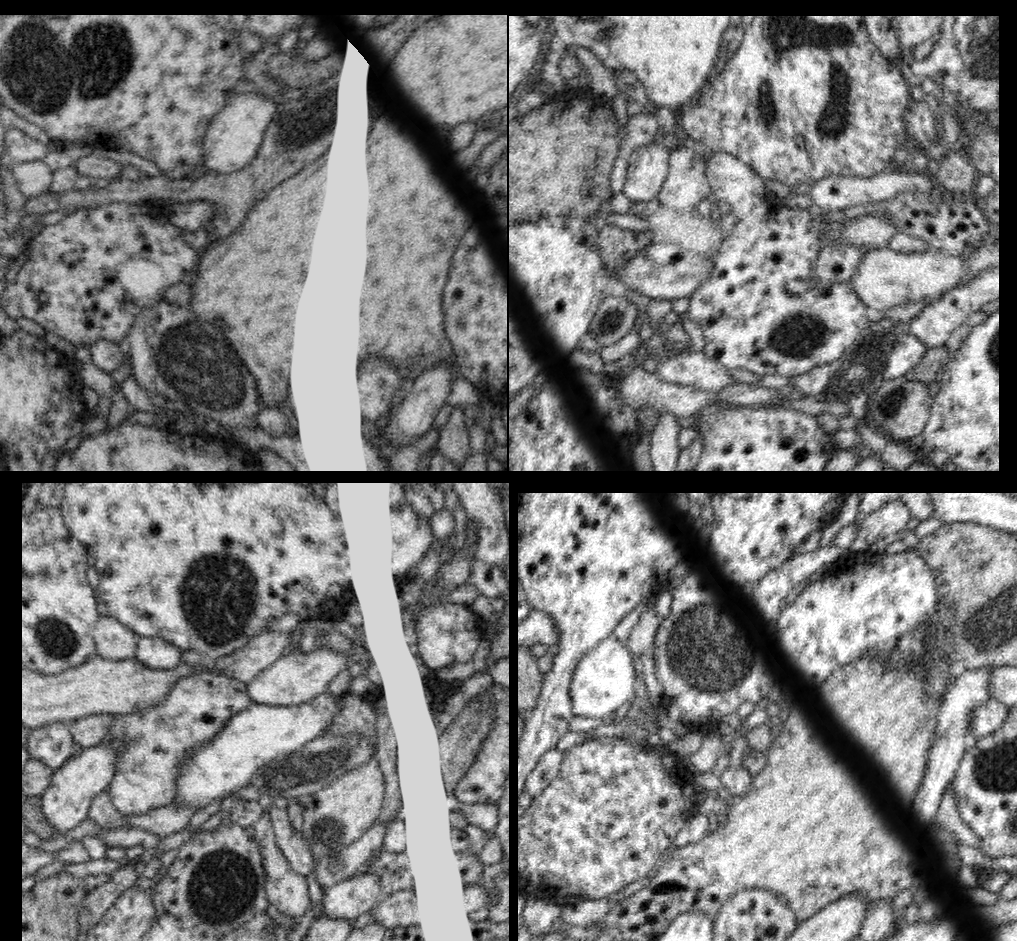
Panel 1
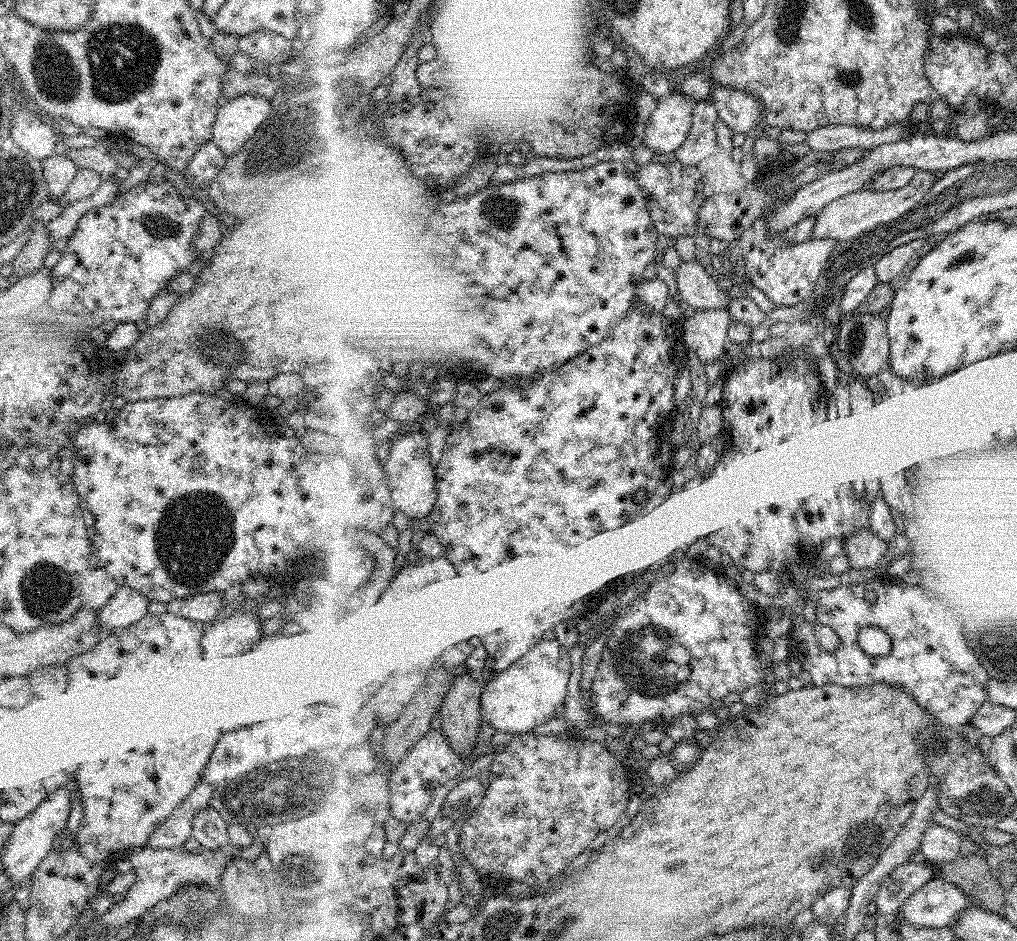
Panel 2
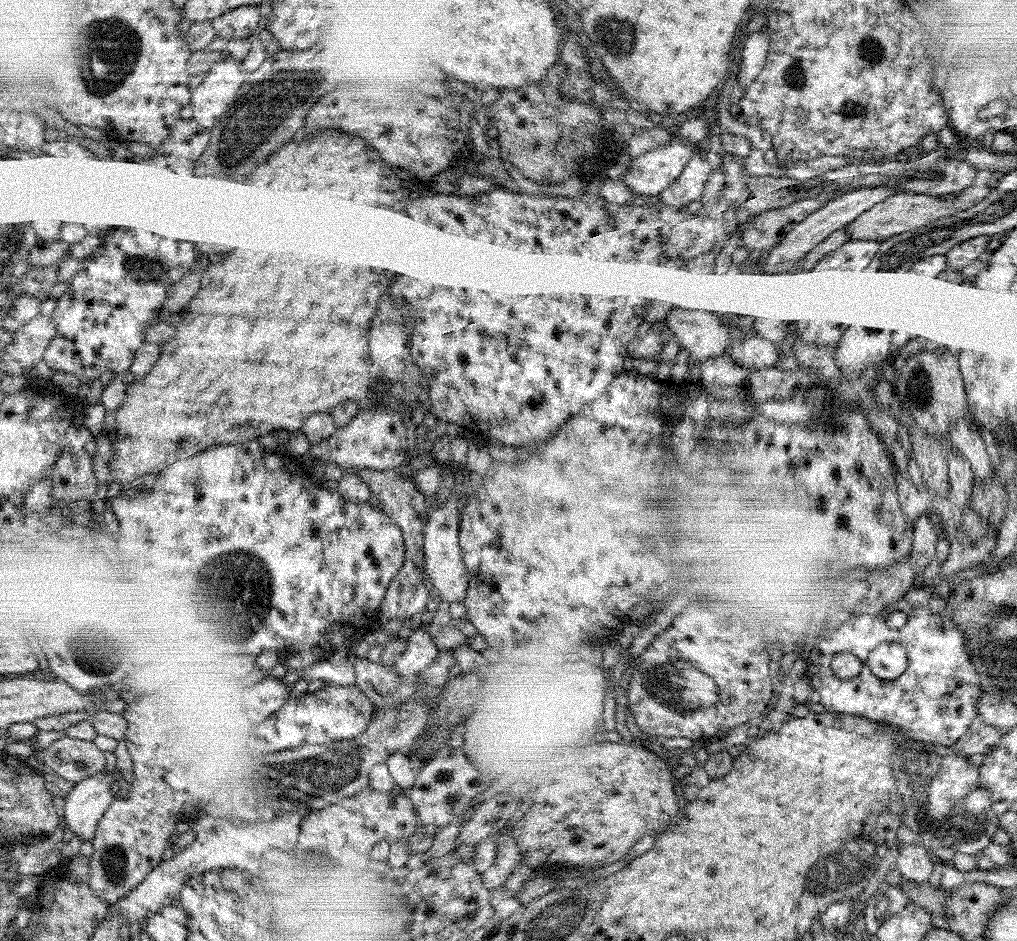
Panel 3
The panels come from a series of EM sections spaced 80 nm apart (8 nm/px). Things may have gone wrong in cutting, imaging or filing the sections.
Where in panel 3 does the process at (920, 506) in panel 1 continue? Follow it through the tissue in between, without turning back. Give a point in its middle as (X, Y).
(933, 460)

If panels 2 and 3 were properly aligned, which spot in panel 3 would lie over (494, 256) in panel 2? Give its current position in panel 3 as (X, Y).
(456, 305)

